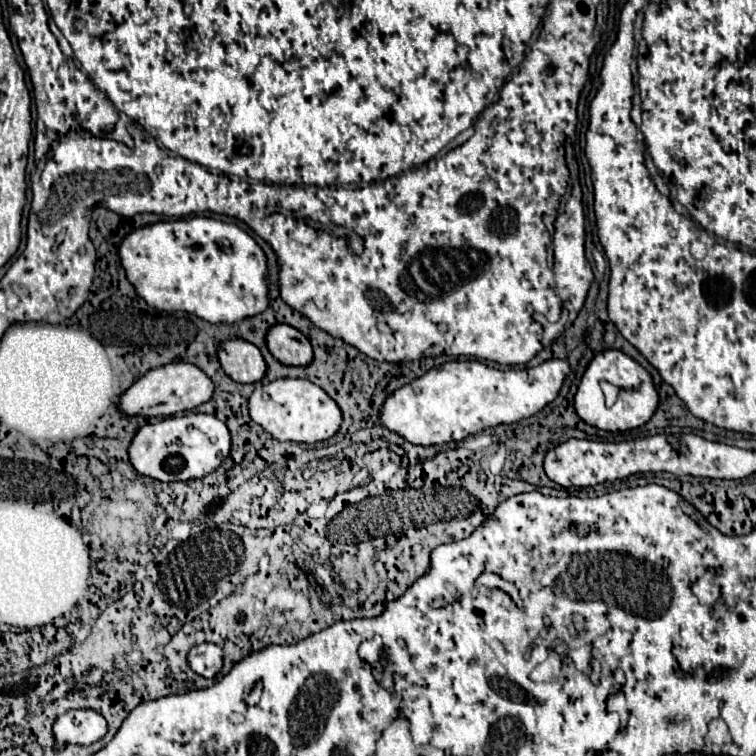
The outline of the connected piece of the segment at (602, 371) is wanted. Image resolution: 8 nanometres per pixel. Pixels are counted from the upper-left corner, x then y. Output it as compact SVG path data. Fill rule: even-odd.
M604 350L600 354L596 354L592 358L592 362L588 364L578 392L574 396L574 408L576 414L590 426L596 426L600 430L608 430L608 432L618 432L618 430L632 430L638 428L642 424L646 424L654 410L658 406L658 394L654 390L652 384L652 376L630 356L622 354L620 350ZM600 380L608 380L614 382L622 392L618 394L618 400L614 402L612 408L604 406L604 398L602 398L602 390L600 390Z

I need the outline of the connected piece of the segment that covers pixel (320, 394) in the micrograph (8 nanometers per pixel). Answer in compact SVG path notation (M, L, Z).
M280 378L258 386L248 398L250 418L270 432L276 440L294 442L318 442L334 436L342 422L338 404L316 384L302 378Z

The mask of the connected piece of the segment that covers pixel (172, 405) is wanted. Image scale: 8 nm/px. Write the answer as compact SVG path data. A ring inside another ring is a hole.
M172 362L140 376L126 392L120 394L120 412L126 416L174 416L178 412L194 410L202 402L208 402L214 392L212 380L188 362Z

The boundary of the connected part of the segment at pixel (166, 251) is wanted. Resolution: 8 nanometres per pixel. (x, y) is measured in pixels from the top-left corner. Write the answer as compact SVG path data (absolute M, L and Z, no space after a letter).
M204 216L146 224L122 238L118 256L122 258L122 268L138 296L156 310L180 310L216 324L250 318L252 314L264 312L264 306L268 306L266 256L254 238L240 230L236 224Z

